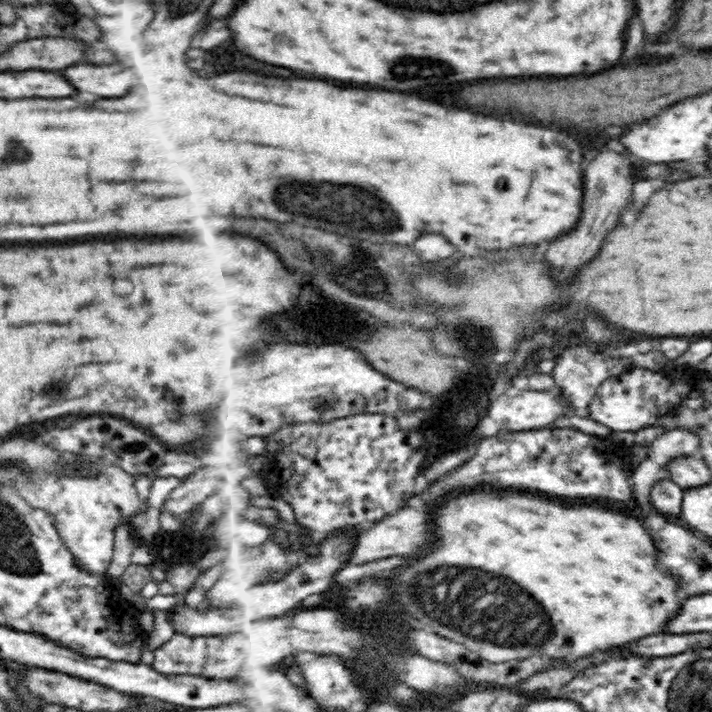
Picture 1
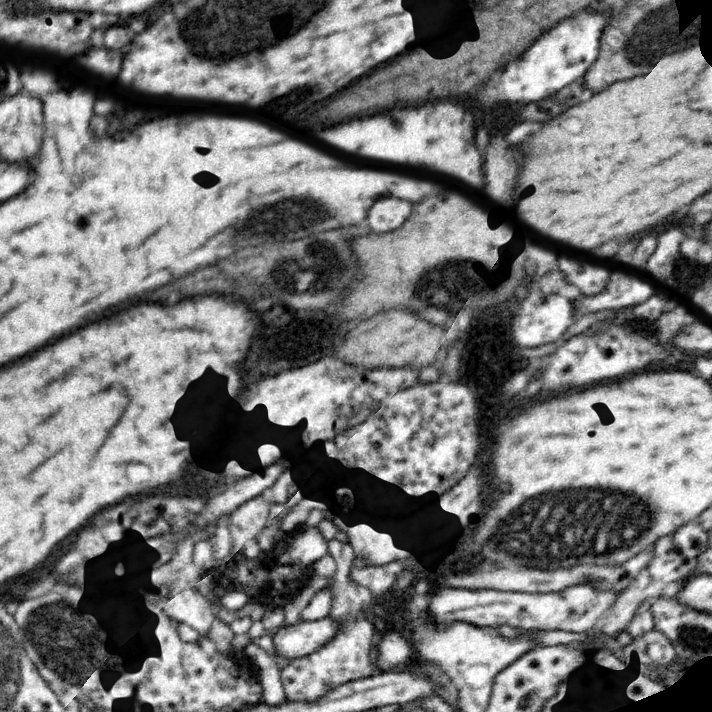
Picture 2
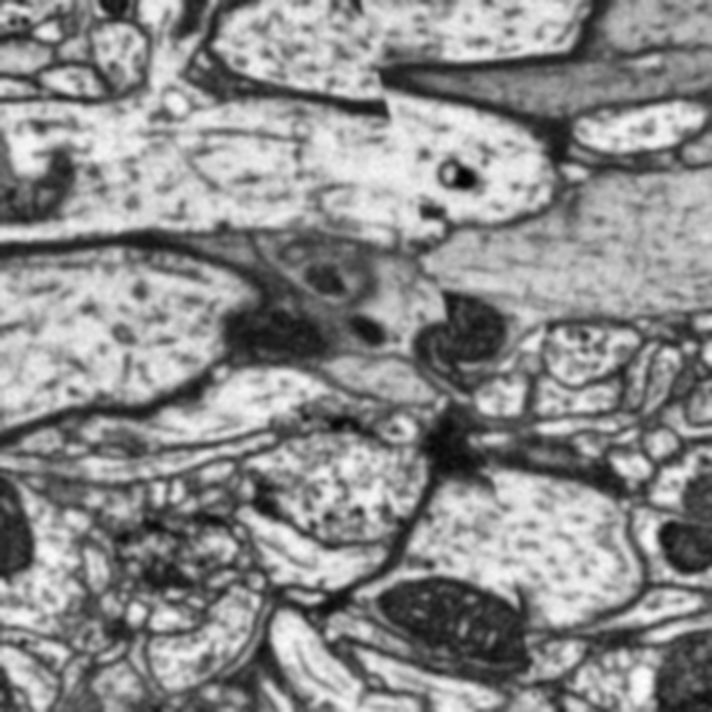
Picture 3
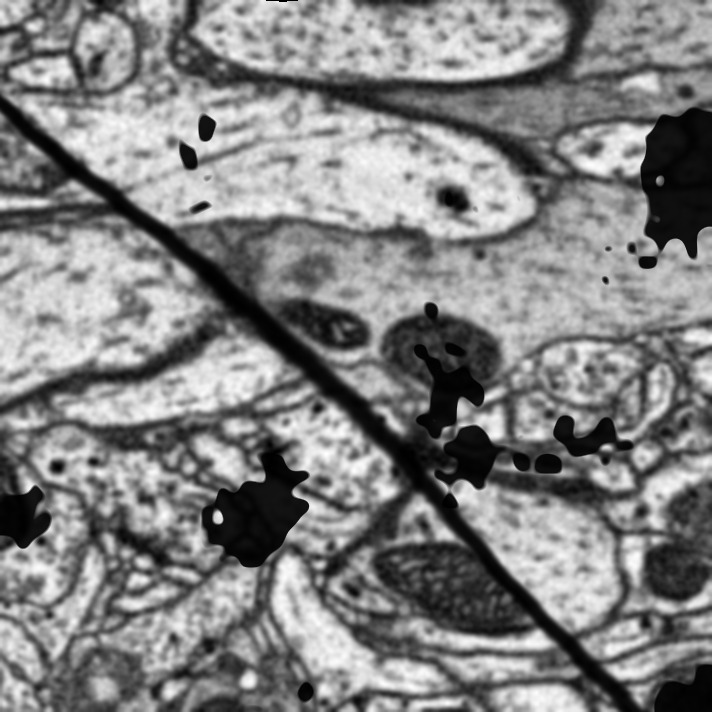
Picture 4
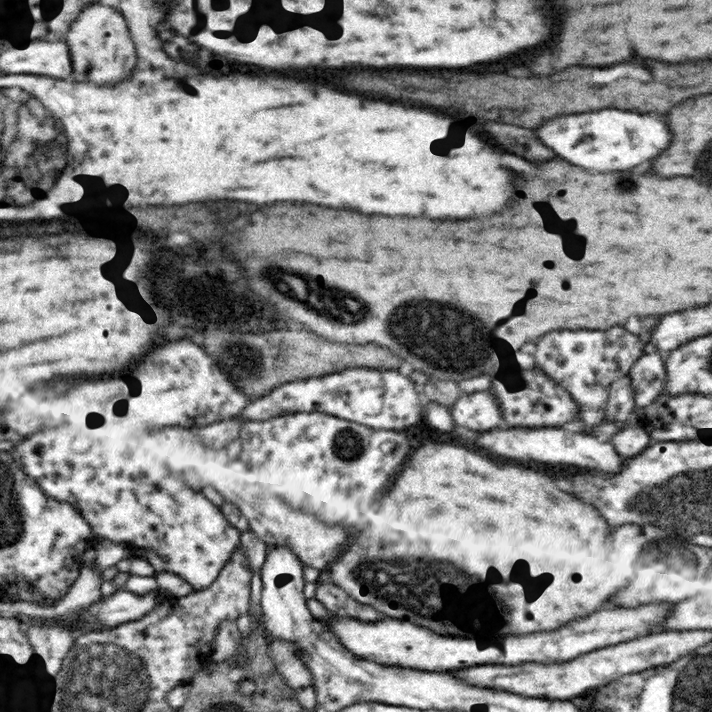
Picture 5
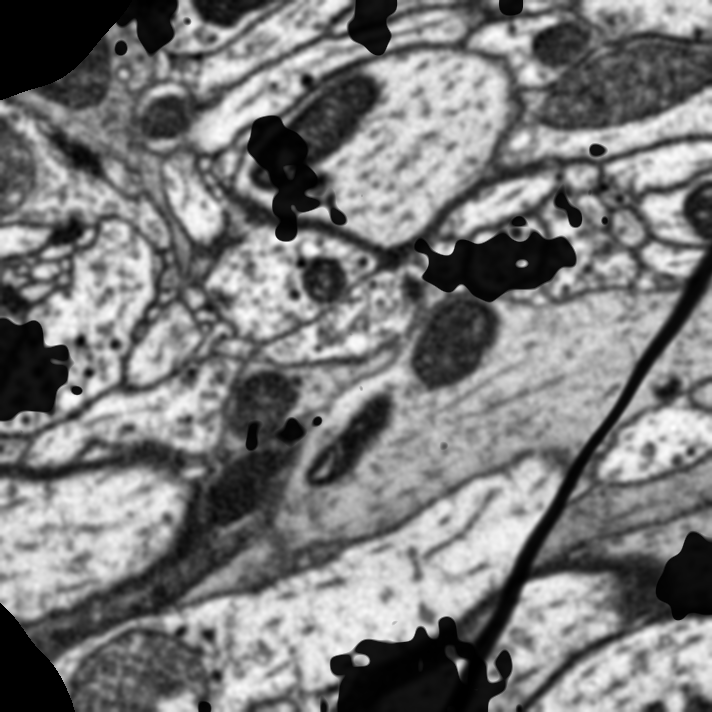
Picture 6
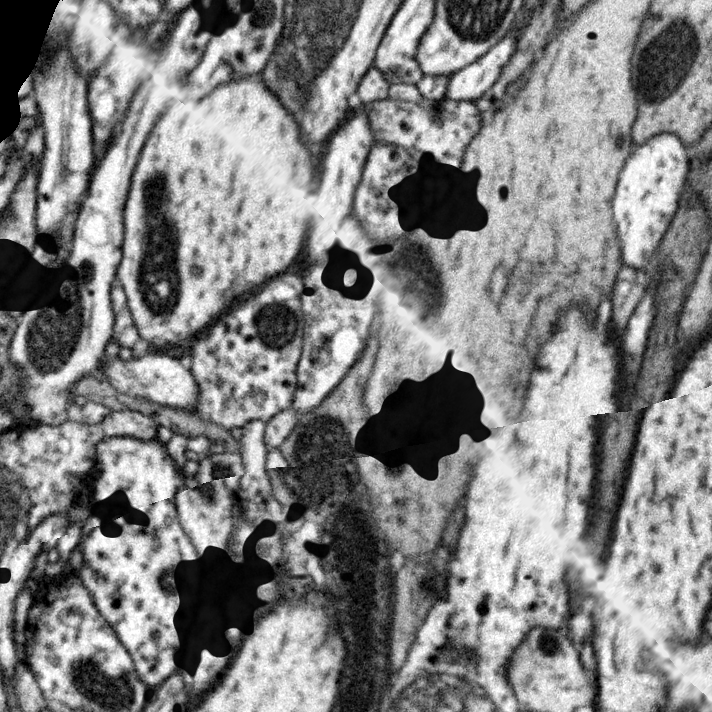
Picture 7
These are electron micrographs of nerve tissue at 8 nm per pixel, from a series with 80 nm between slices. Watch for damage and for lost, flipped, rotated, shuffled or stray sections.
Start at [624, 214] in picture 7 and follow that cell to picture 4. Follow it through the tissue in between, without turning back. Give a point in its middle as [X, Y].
[617, 150]

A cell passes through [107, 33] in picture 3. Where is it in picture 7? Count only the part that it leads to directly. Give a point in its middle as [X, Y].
[545, 672]

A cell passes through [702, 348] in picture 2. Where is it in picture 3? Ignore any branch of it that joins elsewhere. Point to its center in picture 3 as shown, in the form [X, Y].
[629, 463]

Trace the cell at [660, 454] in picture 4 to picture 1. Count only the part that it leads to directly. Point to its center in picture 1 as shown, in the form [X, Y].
[688, 473]

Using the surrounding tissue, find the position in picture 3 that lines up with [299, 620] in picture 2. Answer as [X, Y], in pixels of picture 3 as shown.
[191, 604]

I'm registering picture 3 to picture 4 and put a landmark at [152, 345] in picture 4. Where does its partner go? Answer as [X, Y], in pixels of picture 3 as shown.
[142, 376]

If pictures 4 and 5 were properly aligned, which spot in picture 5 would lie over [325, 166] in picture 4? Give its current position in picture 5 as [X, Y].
[323, 156]

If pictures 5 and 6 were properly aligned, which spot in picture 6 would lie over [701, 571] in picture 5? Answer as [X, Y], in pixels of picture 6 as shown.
[599, 21]

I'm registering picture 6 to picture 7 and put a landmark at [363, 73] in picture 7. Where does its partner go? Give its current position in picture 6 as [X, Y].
[576, 167]

